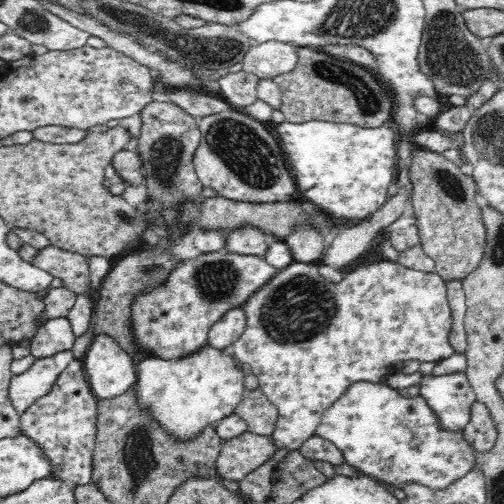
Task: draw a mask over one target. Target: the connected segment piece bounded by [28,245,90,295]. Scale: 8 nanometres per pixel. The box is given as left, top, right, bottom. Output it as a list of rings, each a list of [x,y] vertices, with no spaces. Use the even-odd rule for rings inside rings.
[[[54,245],[37,249],[29,264],[62,281],[62,287],[77,295],[86,293],[90,282],[90,257]]]

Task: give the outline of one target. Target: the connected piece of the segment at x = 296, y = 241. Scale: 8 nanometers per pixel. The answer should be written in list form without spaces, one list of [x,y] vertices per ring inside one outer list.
[[[296,228],[284,241],[291,252],[293,262],[310,264],[323,258],[324,239],[320,233],[311,228]]]

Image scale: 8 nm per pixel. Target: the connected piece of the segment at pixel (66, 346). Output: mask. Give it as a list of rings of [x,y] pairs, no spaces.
[[[68,318],[48,320],[35,330],[30,343],[30,354],[36,359],[48,358],[58,352],[72,350],[76,334]]]

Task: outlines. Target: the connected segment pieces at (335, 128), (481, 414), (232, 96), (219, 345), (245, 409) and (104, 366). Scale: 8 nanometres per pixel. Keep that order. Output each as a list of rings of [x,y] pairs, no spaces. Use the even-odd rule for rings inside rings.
[[[311,121],[305,124],[278,124],[280,146],[294,175],[297,187],[306,199],[317,204],[320,210],[332,215],[334,219],[344,219],[351,225],[365,220],[374,214],[386,201],[388,186],[396,179],[398,135],[394,130],[380,126],[378,128],[360,128],[352,124],[334,124],[332,122]]]
[[[475,401],[472,405],[472,418],[463,428],[464,437],[476,447],[480,455],[492,450],[498,440],[498,427],[492,419],[490,409],[482,402]]]
[[[241,71],[229,73],[216,82],[220,88],[222,98],[232,107],[241,109],[258,100],[257,76]]]
[[[242,308],[228,310],[208,332],[207,344],[218,350],[229,350],[246,326],[245,312]]]
[[[260,388],[244,390],[235,413],[248,423],[248,431],[262,436],[272,436],[279,415],[276,405]]]
[[[108,333],[93,335],[83,361],[90,388],[97,398],[122,396],[137,383],[132,355]]]

